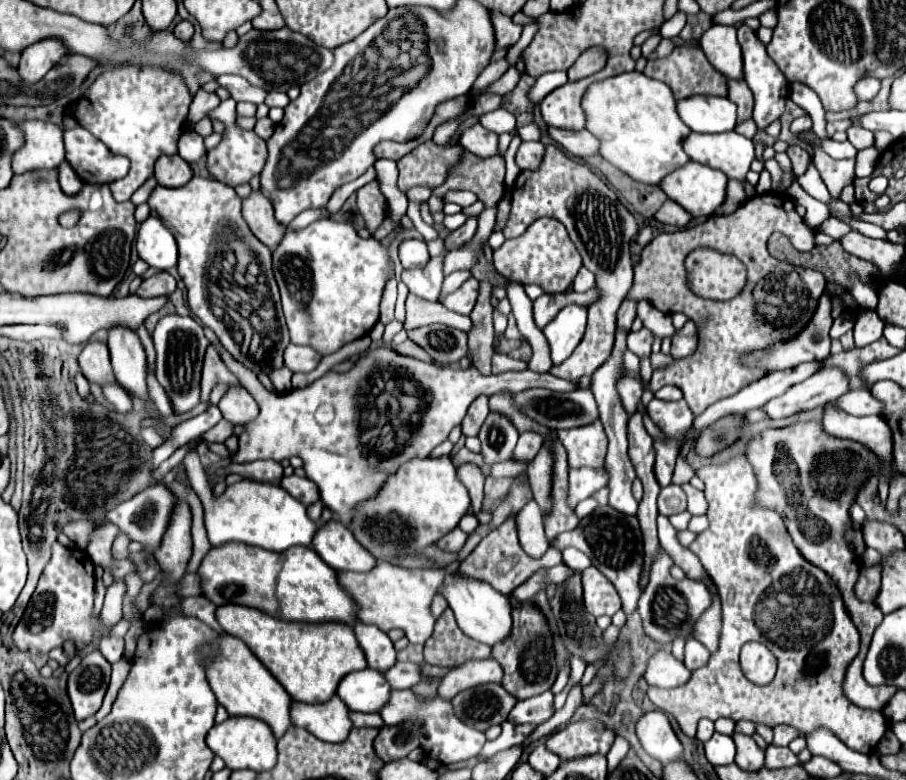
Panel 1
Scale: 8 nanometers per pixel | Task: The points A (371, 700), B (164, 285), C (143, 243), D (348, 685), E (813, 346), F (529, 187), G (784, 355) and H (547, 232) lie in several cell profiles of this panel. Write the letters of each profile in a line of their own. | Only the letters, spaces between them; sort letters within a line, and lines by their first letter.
A D
B
C
E G
F
H

